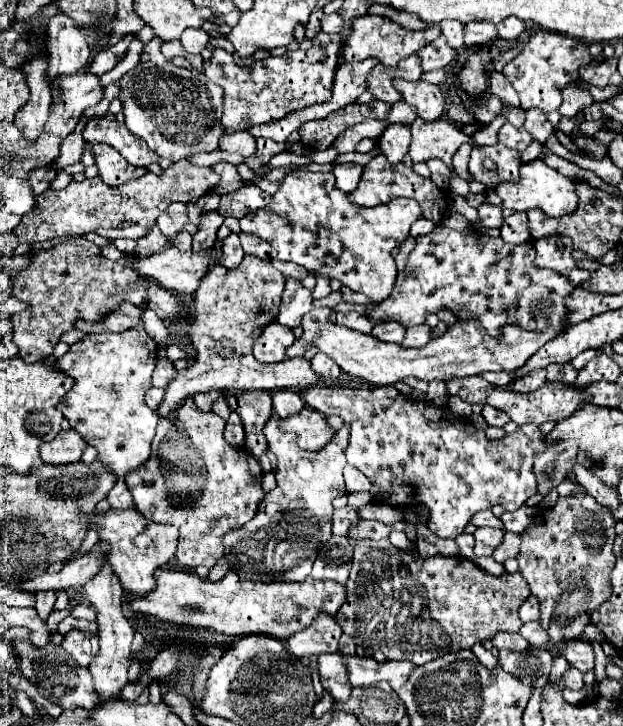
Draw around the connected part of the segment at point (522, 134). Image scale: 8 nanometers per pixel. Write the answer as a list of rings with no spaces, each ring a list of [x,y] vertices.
[[[512,123],[502,125],[502,129],[498,133],[498,139],[500,139],[500,143],[508,145],[510,149],[518,149],[518,151],[526,149],[534,141],[534,137],[526,129],[518,129]]]

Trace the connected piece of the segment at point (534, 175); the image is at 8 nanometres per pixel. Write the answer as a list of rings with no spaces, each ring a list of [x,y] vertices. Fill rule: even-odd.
[[[534,159],[530,163],[520,165],[518,181],[504,181],[504,185],[496,187],[496,193],[502,197],[502,207],[512,211],[528,211],[532,207],[542,209],[550,217],[564,217],[568,213],[574,213],[578,205],[578,195],[574,181],[560,175],[556,169],[548,167],[542,159]]]

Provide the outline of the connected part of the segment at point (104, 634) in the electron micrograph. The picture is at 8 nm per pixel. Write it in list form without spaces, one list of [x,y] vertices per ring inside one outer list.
[[[104,563],[102,571],[84,585],[84,597],[90,601],[90,605],[98,611],[98,639],[100,639],[100,651],[90,663],[90,673],[94,679],[94,689],[100,699],[108,701],[118,697],[120,689],[128,683],[128,655],[130,655],[130,645],[134,637],[134,629],[126,621],[122,613],[122,585],[114,571],[110,569],[108,563]]]

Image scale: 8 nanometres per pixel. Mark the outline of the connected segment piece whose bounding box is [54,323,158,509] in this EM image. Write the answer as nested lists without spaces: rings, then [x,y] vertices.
[[[144,323],[126,329],[122,333],[86,333],[78,343],[70,345],[68,353],[62,355],[54,367],[58,371],[64,371],[66,377],[74,379],[74,387],[62,397],[60,411],[70,421],[70,427],[76,429],[82,439],[98,449],[98,459],[106,463],[114,475],[118,477],[114,483],[114,489],[108,493],[108,503],[112,509],[130,509],[134,507],[132,495],[128,493],[128,487],[124,485],[124,475],[136,467],[140,467],[150,457],[150,443],[158,425],[158,413],[150,409],[144,403],[144,393],[152,387],[152,371],[156,363],[156,343],[146,333]]]

